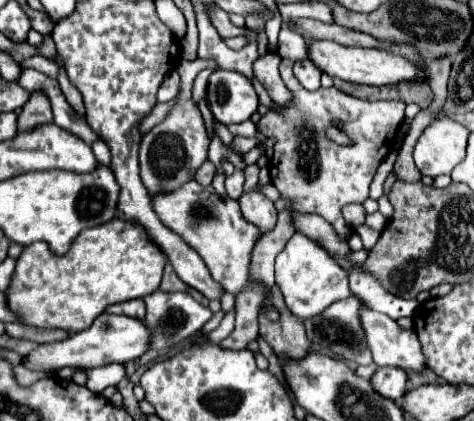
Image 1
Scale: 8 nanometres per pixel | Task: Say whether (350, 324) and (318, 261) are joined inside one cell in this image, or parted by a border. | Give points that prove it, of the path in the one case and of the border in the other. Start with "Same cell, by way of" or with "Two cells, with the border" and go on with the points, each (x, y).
Two cells, with the border (299, 319), (312, 319), (312, 316), (320, 315), (328, 306), (331, 306), (338, 300), (343, 300), (344, 298), (349, 298), (353, 295)

